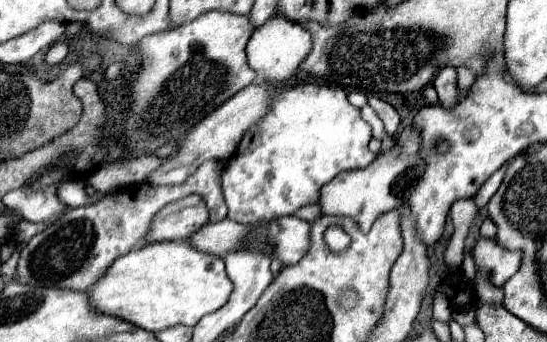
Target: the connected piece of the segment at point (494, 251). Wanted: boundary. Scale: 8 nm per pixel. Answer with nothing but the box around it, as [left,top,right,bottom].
[471,237,521,287]

